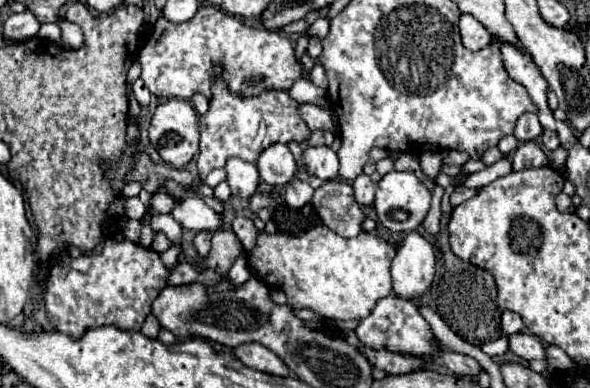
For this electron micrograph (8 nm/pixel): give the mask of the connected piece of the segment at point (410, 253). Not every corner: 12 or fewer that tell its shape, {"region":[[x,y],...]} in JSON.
{"region":[[409,232],[391,264],[393,292],[419,298],[435,252]]}

